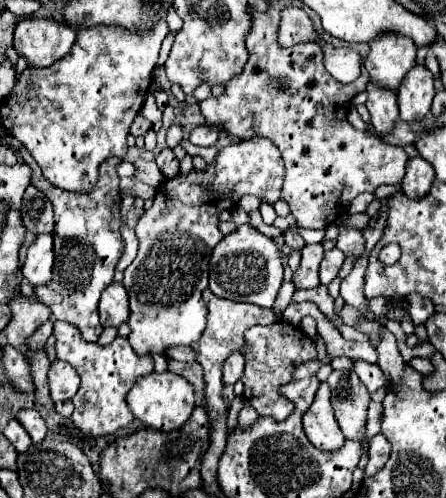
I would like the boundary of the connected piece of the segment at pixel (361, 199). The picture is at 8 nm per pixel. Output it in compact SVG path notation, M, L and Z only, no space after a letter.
M363 193L356 197L349 205L347 212L350 214L365 212L370 202L374 199L374 194Z

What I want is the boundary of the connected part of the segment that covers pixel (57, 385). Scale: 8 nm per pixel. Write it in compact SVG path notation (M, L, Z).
M54 361L48 371L48 387L50 387L50 397L54 401L66 401L76 395L80 387L80 377L72 369L72 365L64 361Z

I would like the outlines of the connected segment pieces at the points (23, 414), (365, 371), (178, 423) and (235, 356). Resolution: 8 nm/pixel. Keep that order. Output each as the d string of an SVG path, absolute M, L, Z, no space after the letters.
M24 409L24 411L20 411L16 415L16 419L28 431L28 435L32 437L32 443L40 443L44 439L44 435L46 435L46 421L40 417L38 411Z
M354 361L354 371L358 373L360 381L364 381L364 385L368 387L368 391L374 395L380 387L386 385L386 377L380 371L378 365L372 363L364 363L364 361Z
M170 371L138 377L134 387L128 391L126 401L128 401L128 407L134 413L134 417L138 421L142 421L146 427L152 427L156 431L180 429L196 407L196 395L194 395L192 385L188 385L188 381L184 381L184 377L170 373Z
M232 353L224 361L222 371L224 371L224 383L226 385L234 385L242 377L242 373L244 373L244 355L242 353Z

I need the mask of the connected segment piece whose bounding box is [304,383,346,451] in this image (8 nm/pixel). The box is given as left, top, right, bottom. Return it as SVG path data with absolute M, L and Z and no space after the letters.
M320 383L314 403L304 413L304 433L320 451L334 451L346 441L344 433L340 433L340 427L336 425L330 405L330 389L326 383Z

